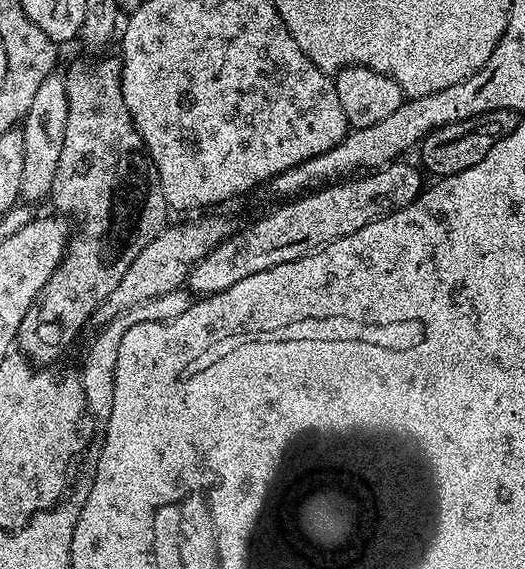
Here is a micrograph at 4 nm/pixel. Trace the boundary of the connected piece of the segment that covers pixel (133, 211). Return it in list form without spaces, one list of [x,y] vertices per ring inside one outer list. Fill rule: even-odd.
[[[112,55],[93,65],[76,61],[66,72],[64,82],[68,100],[66,139],[62,139],[62,159],[58,159],[58,171],[54,171],[50,202],[57,214],[71,219],[74,225],[76,220],[80,230],[71,234],[64,258],[34,303],[30,303],[30,311],[26,311],[26,316],[22,318],[22,327],[18,327],[16,345],[19,352],[37,367],[57,364],[55,361],[67,351],[68,344],[79,335],[80,328],[91,322],[92,313],[118,287],[130,263],[170,221],[170,210],[162,195],[156,165],[144,146],[134,119],[130,119],[130,111],[126,111],[126,99],[122,99],[119,56]]]

